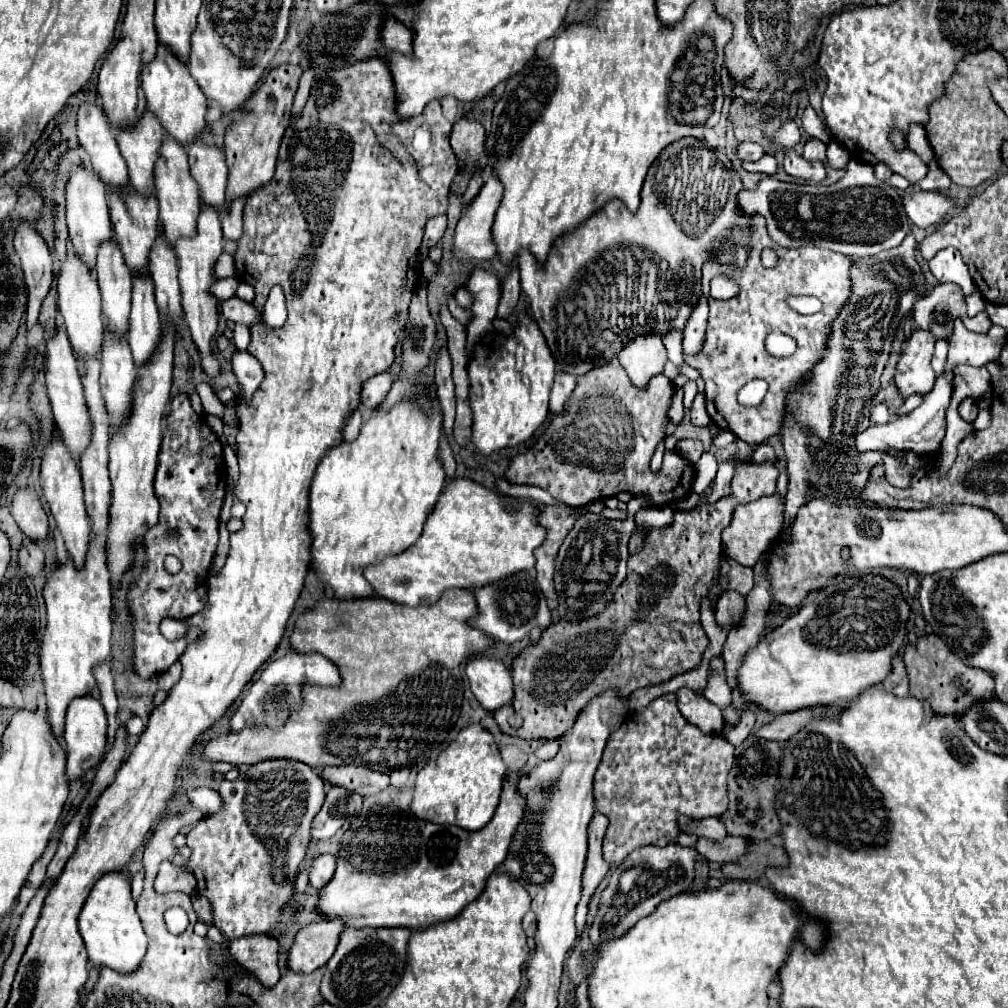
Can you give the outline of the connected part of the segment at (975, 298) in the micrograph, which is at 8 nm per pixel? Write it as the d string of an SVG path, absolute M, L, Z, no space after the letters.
M974 292L970 296L966 296L966 304L968 304L968 316L976 316L978 312L982 312L986 308L986 300L982 298L980 292Z

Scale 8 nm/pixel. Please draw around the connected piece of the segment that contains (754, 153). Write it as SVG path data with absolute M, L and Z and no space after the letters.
M738 144L738 156L742 160L750 160L750 162L756 162L764 156L764 148L758 146L758 144Z

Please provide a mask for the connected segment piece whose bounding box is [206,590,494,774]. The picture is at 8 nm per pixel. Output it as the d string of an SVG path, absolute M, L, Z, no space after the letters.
M448 590L434 606L404 606L386 598L364 598L362 602L334 602L332 598L322 598L318 604L316 610L298 618L290 642L294 650L320 652L332 662L338 662L342 686L338 686L338 690L306 686L306 706L302 706L298 714L290 714L290 722L282 730L246 728L230 732L228 736L218 736L208 744L206 756L236 766L290 758L318 772L326 766L342 764L368 764L386 774L398 768L426 766L430 758L436 758L450 744L450 734L460 716L464 700L460 676L462 660L470 658L470 650L472 654L480 654L494 644L490 636L468 624L470 618L480 614L474 592Z

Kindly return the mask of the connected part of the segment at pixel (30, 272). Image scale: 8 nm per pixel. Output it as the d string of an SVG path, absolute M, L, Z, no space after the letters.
M20 224L16 228L14 248L20 256L28 288L28 326L34 326L38 322L38 308L54 280L54 260L46 242L30 224Z

